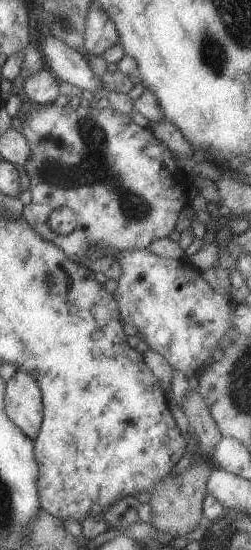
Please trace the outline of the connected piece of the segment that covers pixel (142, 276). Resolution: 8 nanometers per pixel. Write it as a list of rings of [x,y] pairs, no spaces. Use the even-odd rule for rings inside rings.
[[[148,248],[117,254],[121,275],[112,293],[122,323],[129,322],[144,336],[147,348],[157,352],[185,377],[200,378],[214,362],[212,351],[218,340],[232,329],[230,312],[234,302],[229,294],[212,290],[198,269],[185,258],[171,259],[152,254]]]

